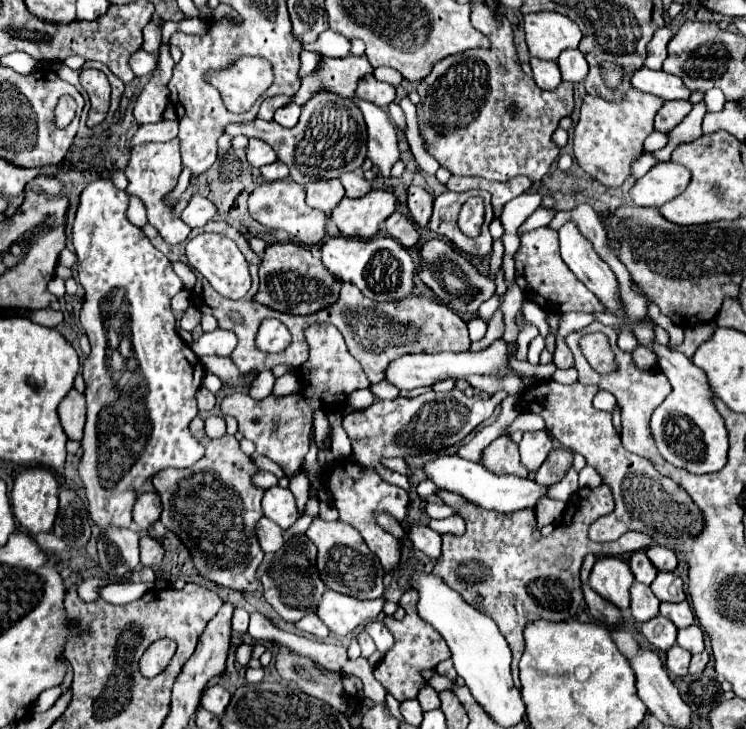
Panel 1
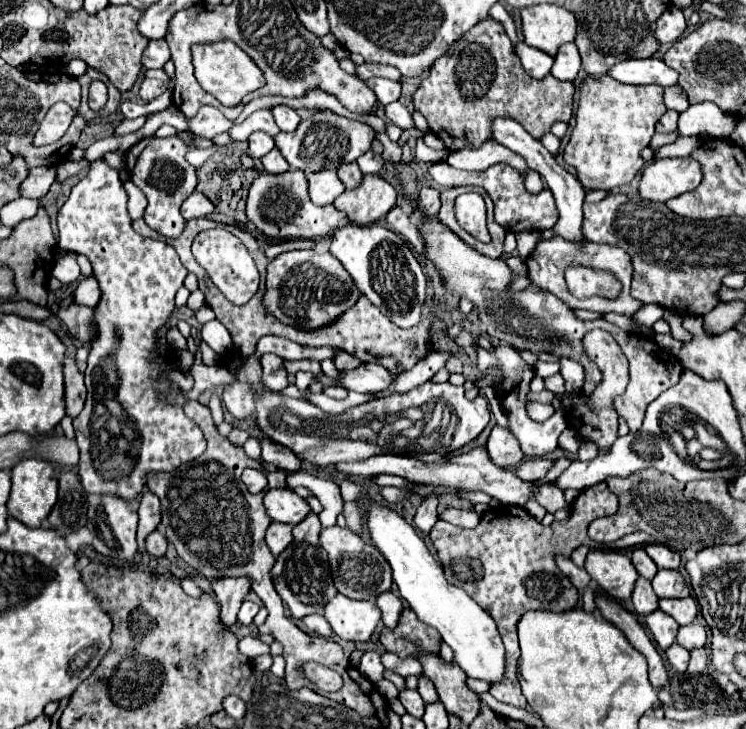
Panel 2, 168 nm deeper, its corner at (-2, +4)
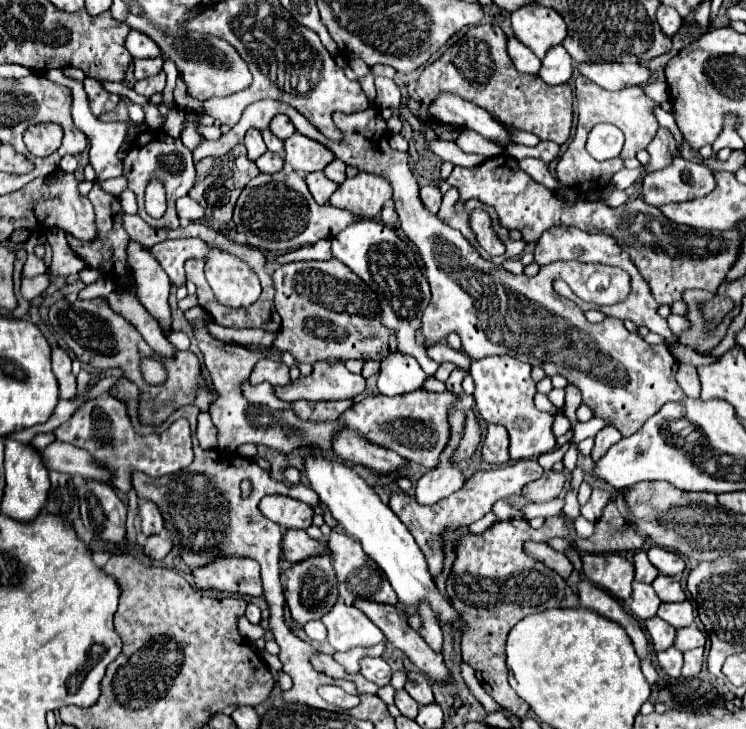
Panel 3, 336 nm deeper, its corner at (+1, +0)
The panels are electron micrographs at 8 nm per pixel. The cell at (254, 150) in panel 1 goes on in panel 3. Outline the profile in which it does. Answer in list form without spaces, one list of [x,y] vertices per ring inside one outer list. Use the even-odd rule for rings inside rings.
[[[250,129],[250,131],[246,133],[244,145],[246,145],[246,149],[248,149],[248,159],[252,159],[252,161],[266,153],[266,145],[264,145],[262,135],[260,135],[258,129]]]

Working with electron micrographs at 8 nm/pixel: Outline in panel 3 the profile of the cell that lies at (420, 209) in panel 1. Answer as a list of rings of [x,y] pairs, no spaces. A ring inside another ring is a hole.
[[[432,185],[422,187],[422,189],[420,189],[420,197],[422,197],[422,203],[424,203],[432,213],[438,213],[440,201],[442,201],[442,193],[440,193],[438,187],[432,187]]]

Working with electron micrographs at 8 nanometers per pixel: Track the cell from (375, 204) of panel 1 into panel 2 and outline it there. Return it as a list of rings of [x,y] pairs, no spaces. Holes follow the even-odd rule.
[[[365,175],[363,183],[335,199],[335,207],[355,225],[373,225],[397,203],[397,191],[379,175]]]

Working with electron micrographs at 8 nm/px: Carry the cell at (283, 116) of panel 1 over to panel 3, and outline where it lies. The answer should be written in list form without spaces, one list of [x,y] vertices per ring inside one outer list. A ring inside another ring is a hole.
[[[276,115],[270,121],[270,131],[278,137],[278,139],[288,139],[296,129],[292,127],[292,121],[286,115]]]

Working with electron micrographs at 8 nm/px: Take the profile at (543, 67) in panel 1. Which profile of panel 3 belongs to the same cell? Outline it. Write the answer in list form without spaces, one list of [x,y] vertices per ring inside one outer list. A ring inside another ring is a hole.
[[[510,37],[506,45],[508,45],[508,55],[510,55],[514,67],[520,73],[530,73],[530,75],[536,75],[538,73],[540,59],[524,43],[520,43],[516,37]]]

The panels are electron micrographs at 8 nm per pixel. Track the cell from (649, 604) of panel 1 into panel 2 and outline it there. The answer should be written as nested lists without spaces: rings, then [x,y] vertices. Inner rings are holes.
[[[639,577],[637,583],[635,583],[635,589],[633,589],[633,597],[631,597],[635,613],[641,615],[641,617],[653,613],[657,609],[657,601],[659,601],[659,597],[655,595],[651,581]]]

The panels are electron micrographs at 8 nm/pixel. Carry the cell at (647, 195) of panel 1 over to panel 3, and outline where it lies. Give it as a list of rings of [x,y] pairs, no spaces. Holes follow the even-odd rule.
[[[676,157],[668,167],[648,173],[644,179],[644,201],[648,205],[682,203],[708,195],[716,189],[714,173],[706,165],[698,165]]]

